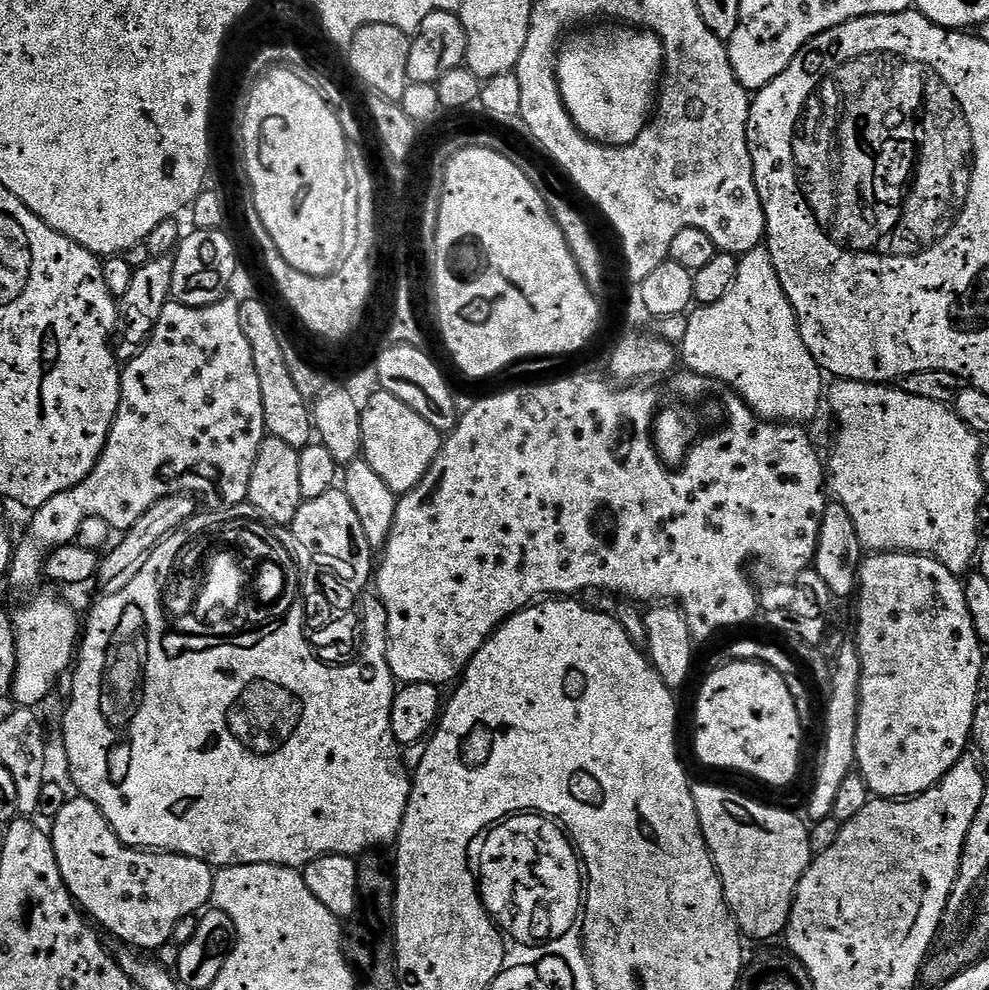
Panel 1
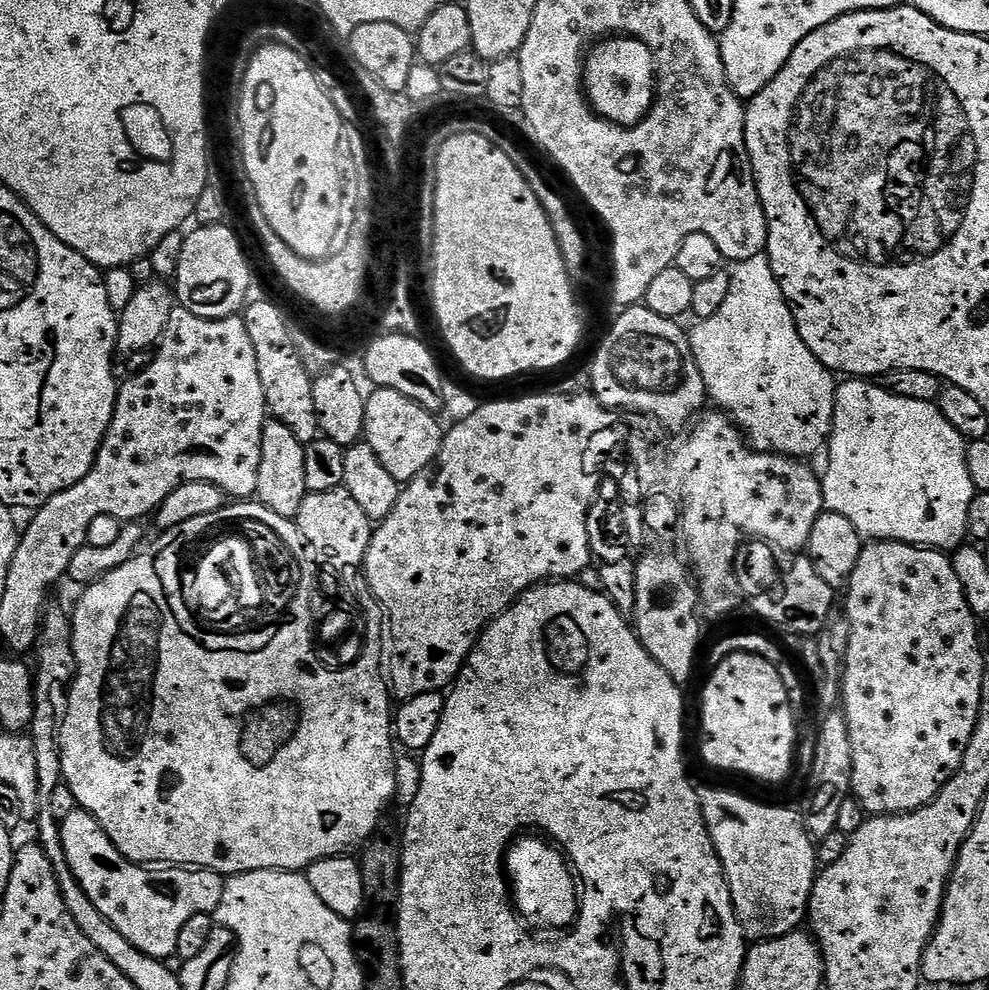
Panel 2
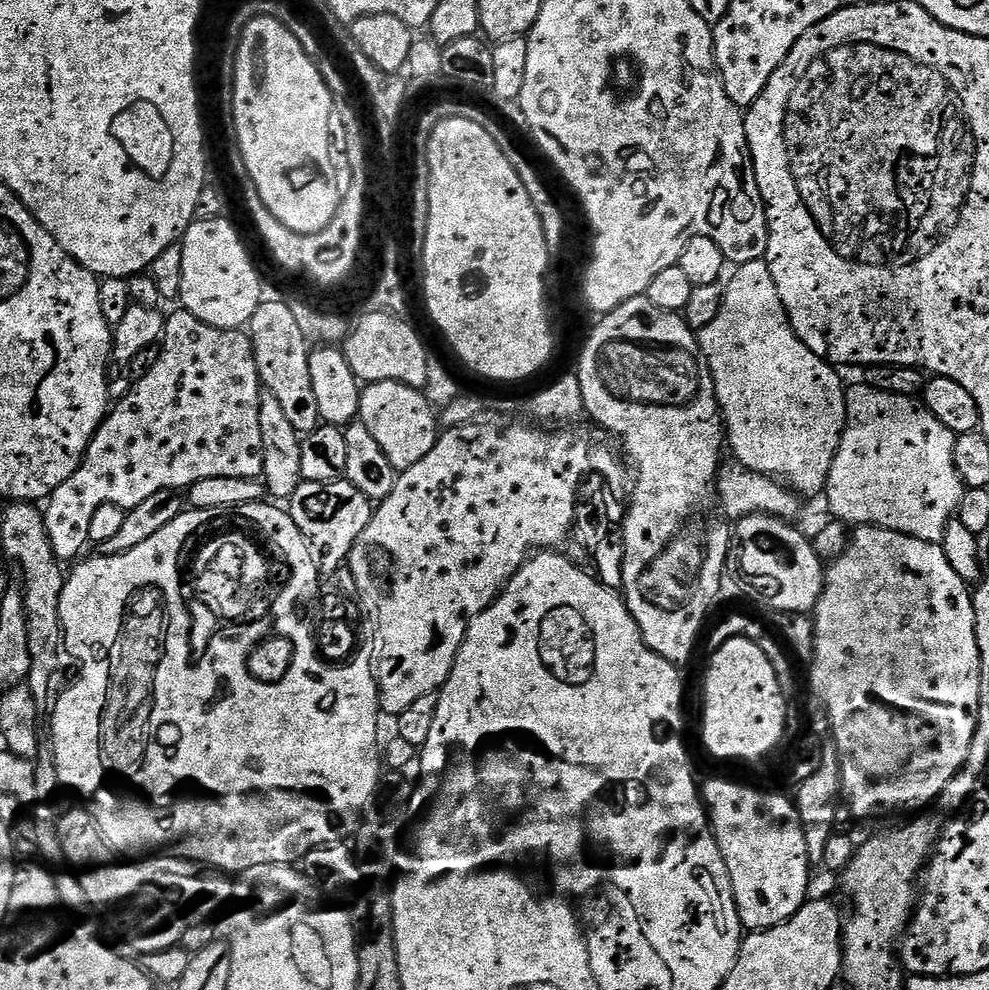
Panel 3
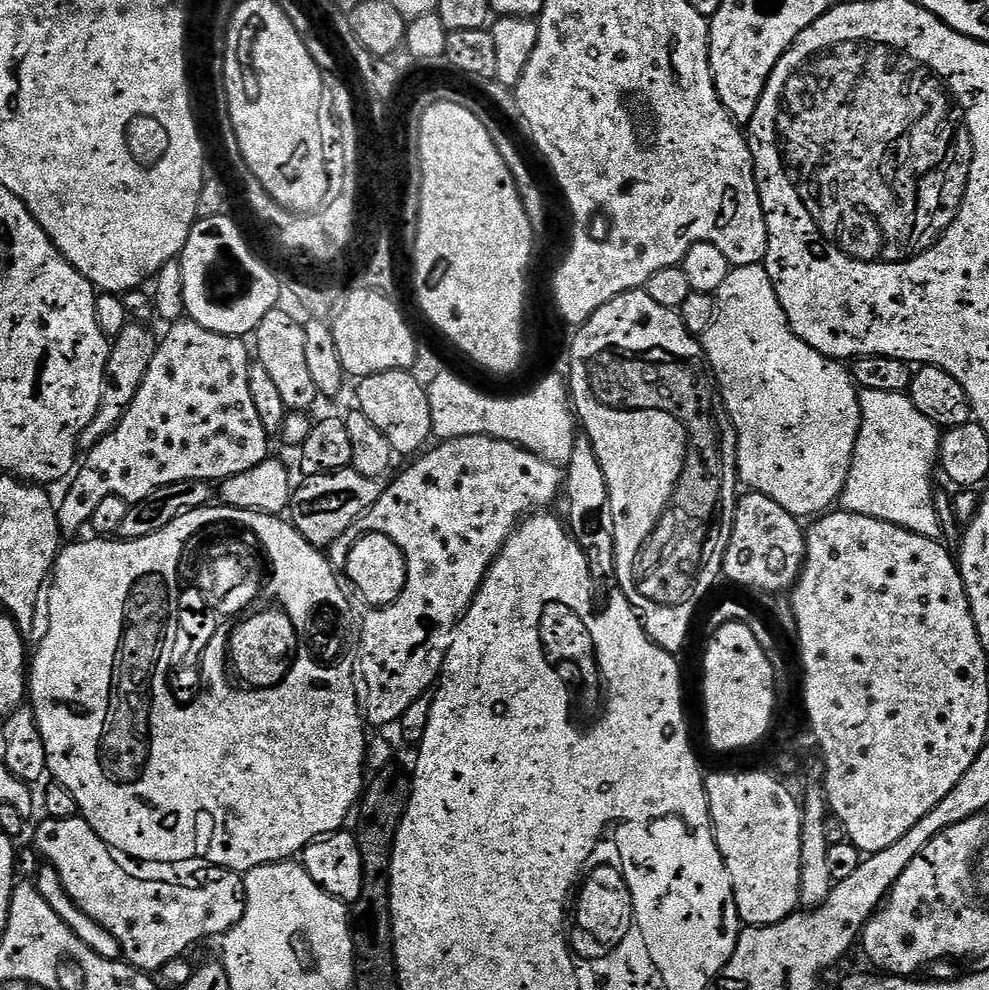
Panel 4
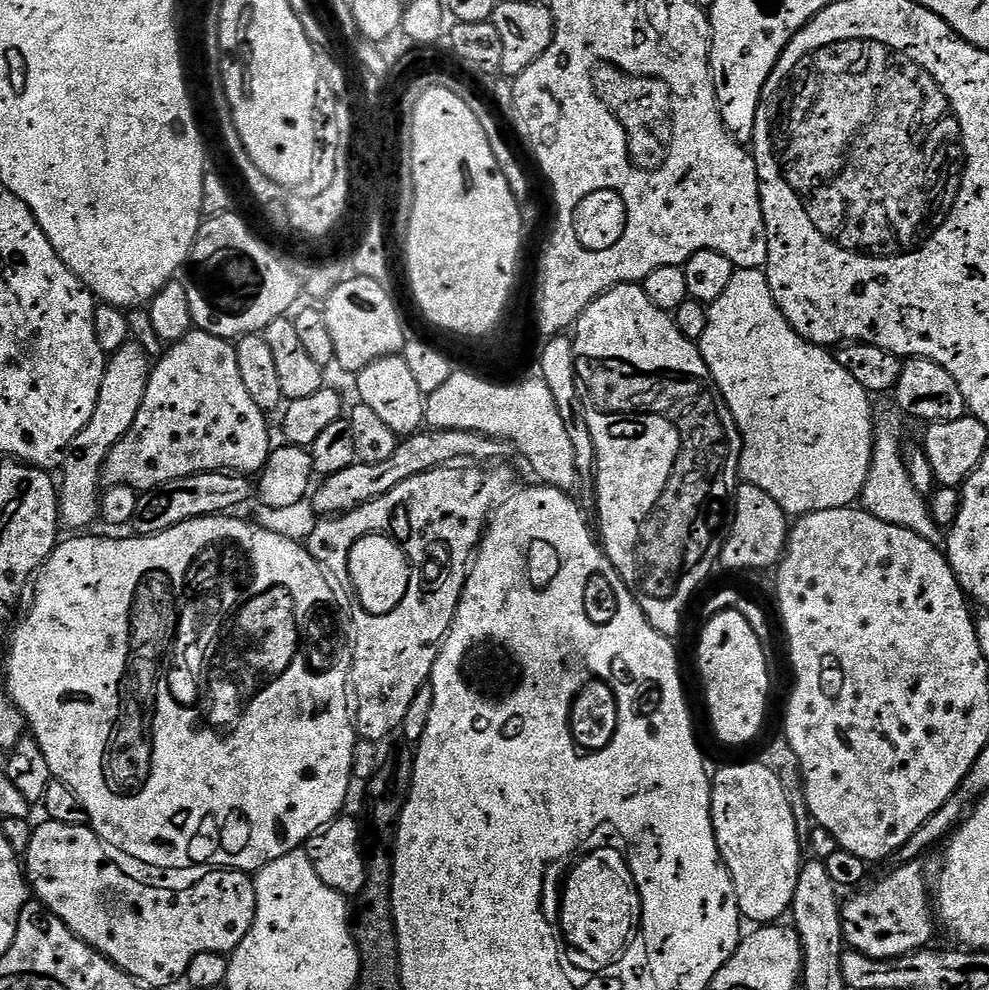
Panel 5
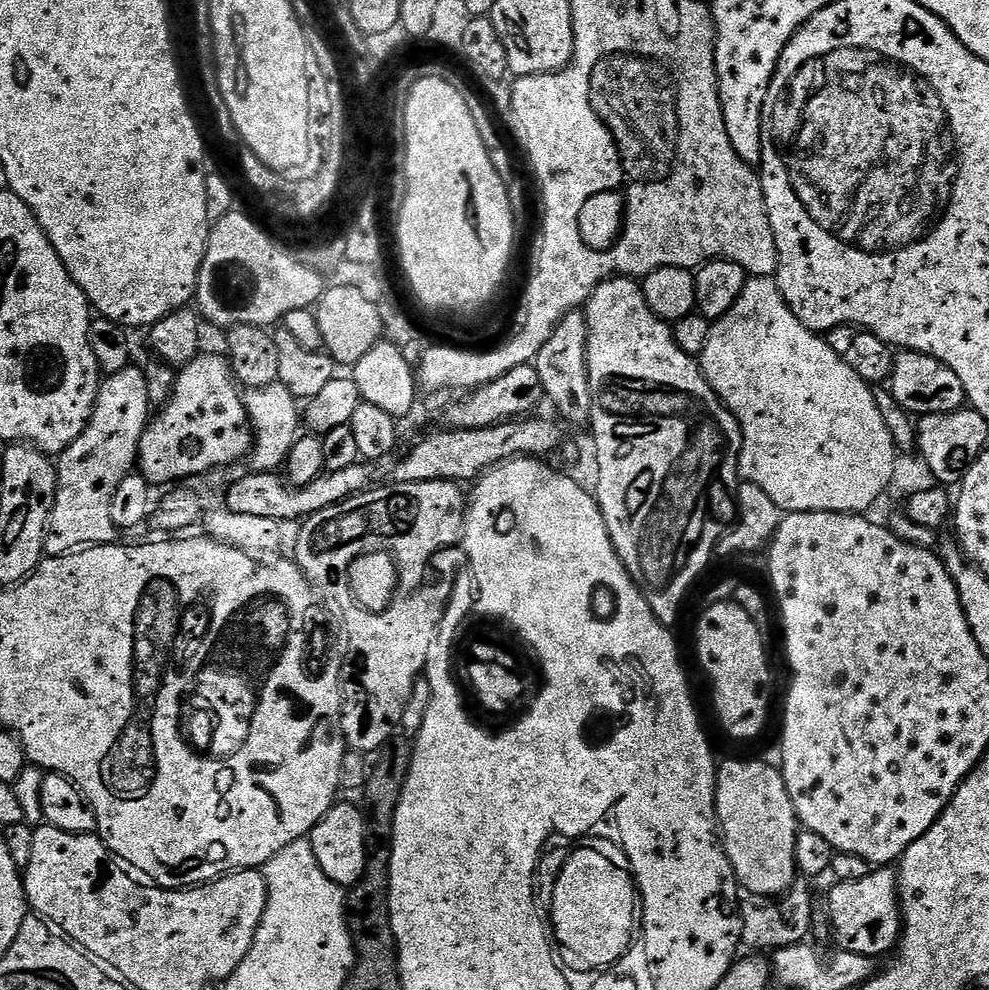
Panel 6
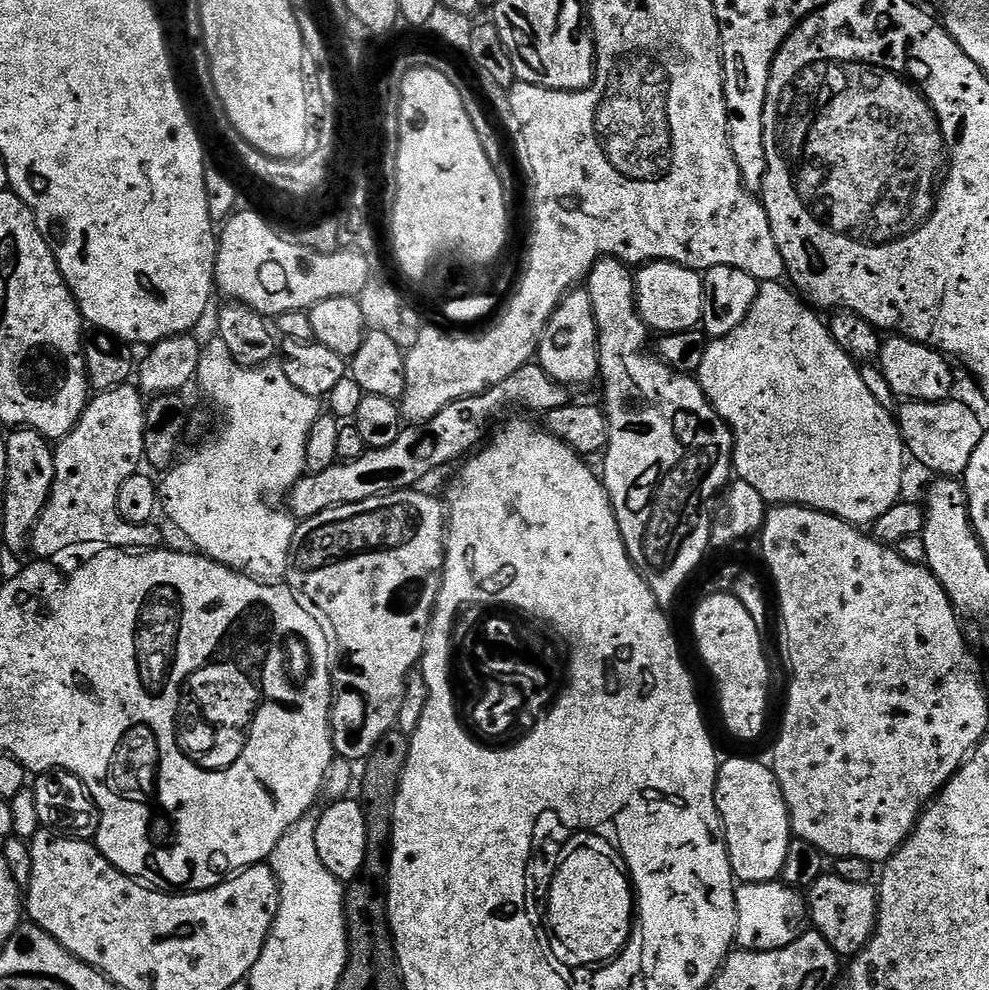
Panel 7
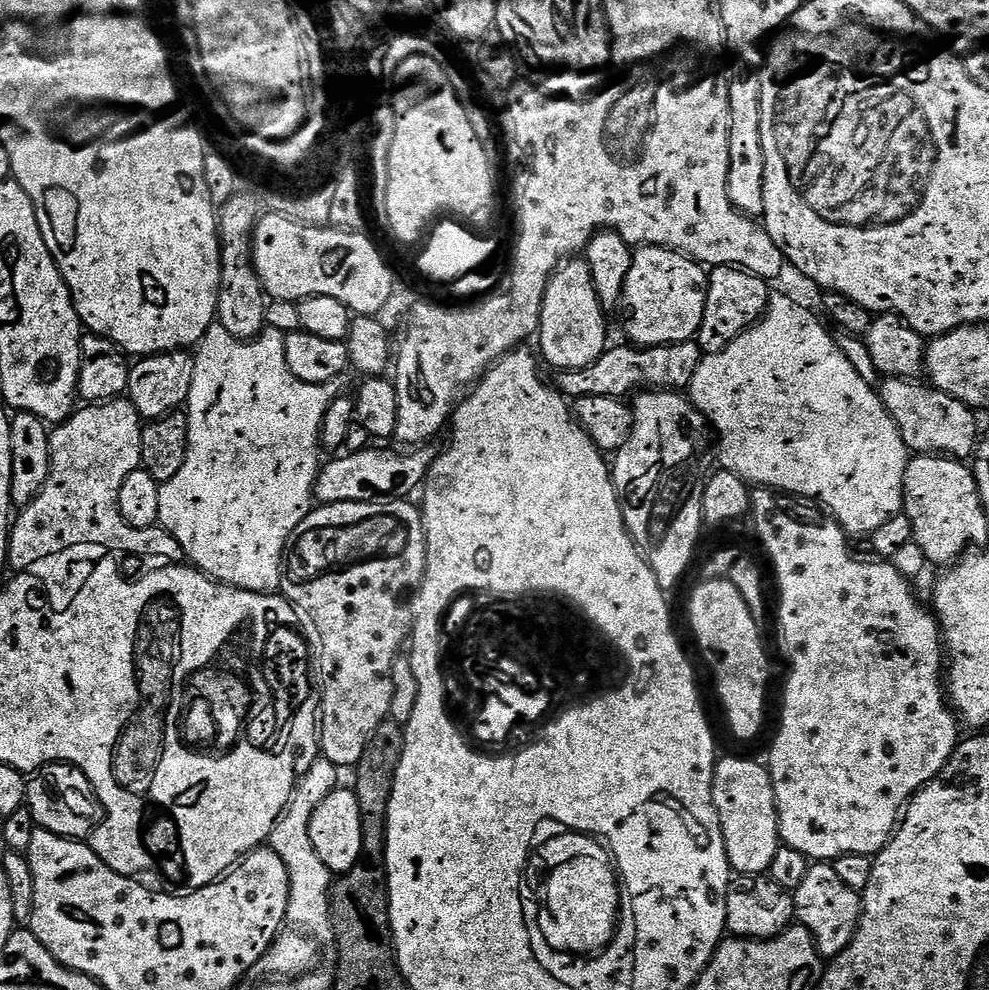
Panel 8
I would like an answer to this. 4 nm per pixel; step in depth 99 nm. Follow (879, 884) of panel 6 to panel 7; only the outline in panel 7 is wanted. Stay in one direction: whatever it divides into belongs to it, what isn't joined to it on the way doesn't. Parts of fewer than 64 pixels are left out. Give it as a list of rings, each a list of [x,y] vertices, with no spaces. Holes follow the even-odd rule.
[[[825,874],[807,889],[806,901],[811,927],[826,938],[837,956],[851,958],[867,946],[872,931],[876,929],[878,903],[877,889],[871,883],[846,882],[835,874]]]

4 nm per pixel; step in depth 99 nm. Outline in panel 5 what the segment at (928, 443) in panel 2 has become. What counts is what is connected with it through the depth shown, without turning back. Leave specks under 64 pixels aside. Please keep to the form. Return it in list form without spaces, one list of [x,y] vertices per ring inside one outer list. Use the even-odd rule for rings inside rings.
[[[896,428],[876,429],[876,445],[872,451],[872,469],[864,487],[862,507],[865,512],[882,522],[897,524],[903,528],[914,530],[926,542],[940,546],[945,543],[946,536],[942,528],[936,524],[925,497],[914,490],[912,479],[908,476],[908,466],[904,463],[905,449],[900,448],[900,432]]]

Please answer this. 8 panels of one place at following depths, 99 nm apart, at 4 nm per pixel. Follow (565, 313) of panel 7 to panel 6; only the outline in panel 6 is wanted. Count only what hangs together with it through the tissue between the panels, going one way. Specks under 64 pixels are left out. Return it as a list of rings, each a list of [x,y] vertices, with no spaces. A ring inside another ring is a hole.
[[[583,311],[567,312],[558,322],[554,334],[542,346],[534,361],[538,378],[542,378],[547,403],[556,407],[555,415],[565,425],[587,429],[592,418],[592,395],[588,381],[586,346],[588,345],[588,318]]]

